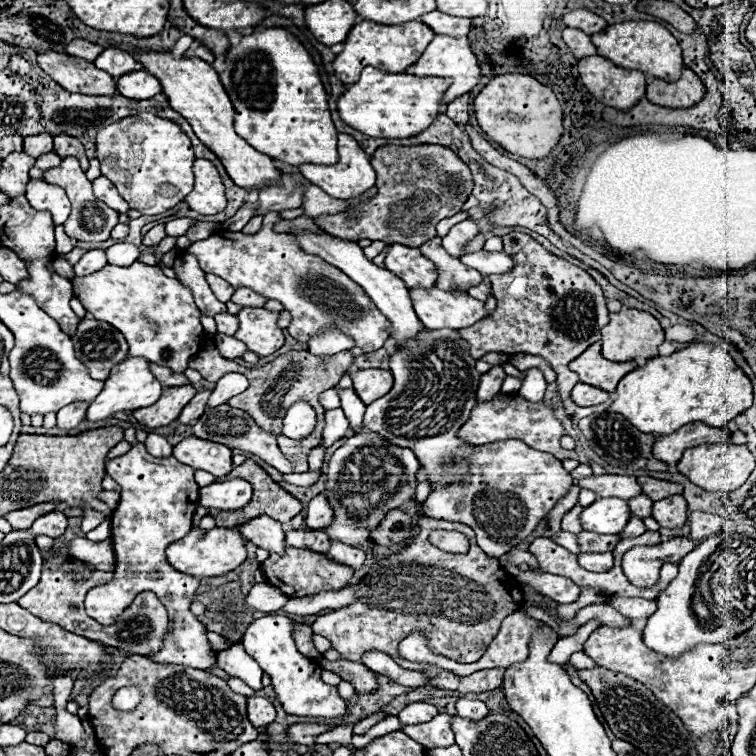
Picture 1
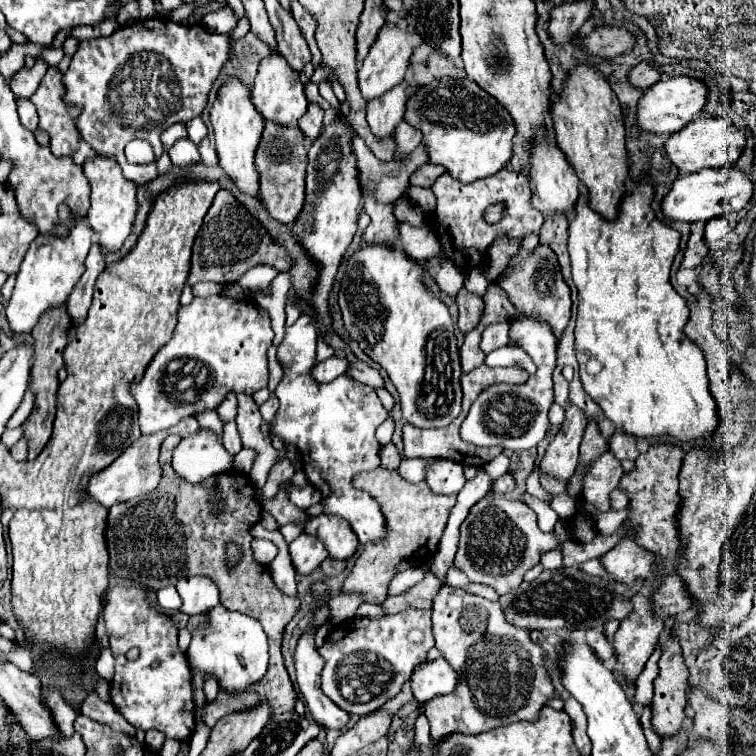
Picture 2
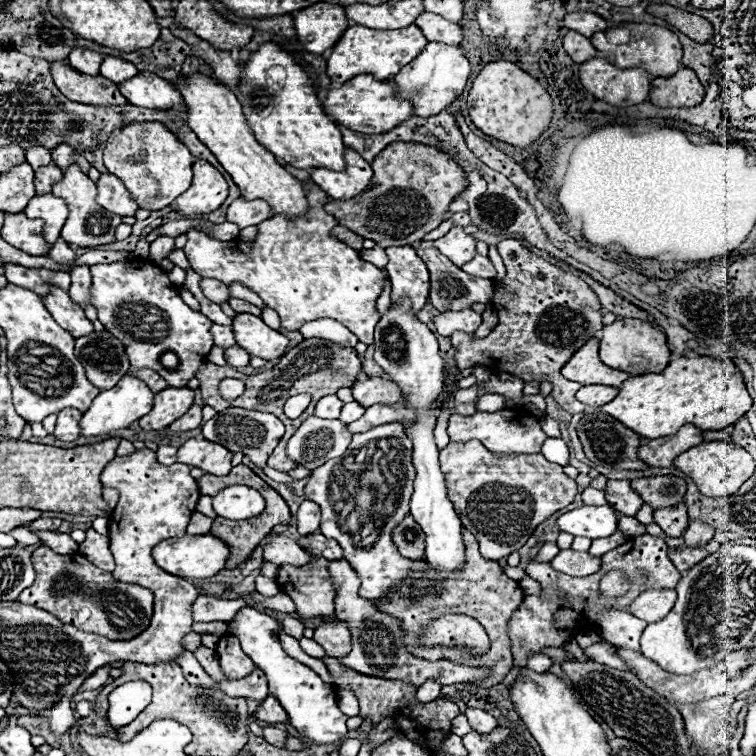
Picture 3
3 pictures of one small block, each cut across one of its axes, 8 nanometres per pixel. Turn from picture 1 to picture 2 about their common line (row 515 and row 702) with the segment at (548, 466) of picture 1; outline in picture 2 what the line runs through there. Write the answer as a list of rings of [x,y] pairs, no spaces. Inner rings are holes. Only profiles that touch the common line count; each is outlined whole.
[[[442,586],[432,606],[432,630],[442,658],[458,672],[454,692],[424,704],[434,742],[452,732],[480,734],[520,720],[536,722],[540,710],[554,698],[554,684],[544,666],[546,652],[532,642],[530,630],[506,620],[498,602]]]

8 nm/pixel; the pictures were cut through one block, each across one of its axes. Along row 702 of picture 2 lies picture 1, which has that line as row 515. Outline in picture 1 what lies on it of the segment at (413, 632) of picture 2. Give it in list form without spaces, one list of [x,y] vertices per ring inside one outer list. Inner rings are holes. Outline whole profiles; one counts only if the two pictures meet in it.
[[[374,432],[348,438],[328,462],[328,482],[324,494],[334,508],[334,520],[326,528],[330,538],[368,550],[368,532],[380,524],[388,510],[402,506],[414,496],[416,472],[418,460],[410,450],[398,448]]]

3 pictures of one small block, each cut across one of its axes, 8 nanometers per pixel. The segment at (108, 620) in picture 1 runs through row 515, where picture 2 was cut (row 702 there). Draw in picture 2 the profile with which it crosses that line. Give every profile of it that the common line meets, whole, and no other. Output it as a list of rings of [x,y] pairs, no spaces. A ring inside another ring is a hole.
[[[114,586],[104,594],[104,608],[102,616],[106,620],[106,630],[110,638],[110,650],[116,660],[116,674],[110,682],[110,694],[112,704],[124,718],[144,732],[156,728],[164,732],[168,738],[184,740],[190,738],[194,732],[194,700],[192,700],[192,672],[186,654],[178,648],[178,628],[172,624],[172,620],[164,614],[158,614],[154,608],[148,608],[148,602],[144,600],[144,588],[136,586]],[[128,648],[140,648],[140,658],[136,662],[130,662],[126,658]]]

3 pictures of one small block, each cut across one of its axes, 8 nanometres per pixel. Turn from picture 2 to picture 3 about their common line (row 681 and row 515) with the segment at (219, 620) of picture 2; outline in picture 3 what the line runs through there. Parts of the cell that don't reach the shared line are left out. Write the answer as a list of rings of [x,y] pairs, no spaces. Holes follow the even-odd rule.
[[[230,486],[212,498],[216,516],[226,520],[250,520],[264,512],[264,498],[250,486]]]

